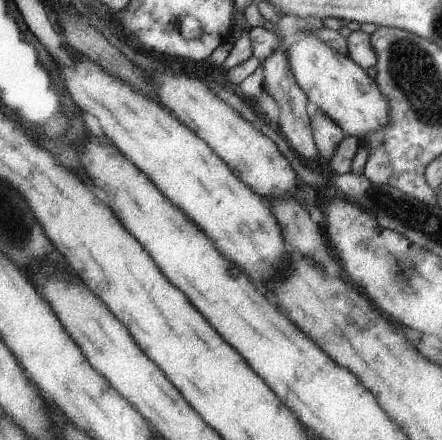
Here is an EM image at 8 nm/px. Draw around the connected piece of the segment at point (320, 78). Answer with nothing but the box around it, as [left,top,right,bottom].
[288,31,390,141]

